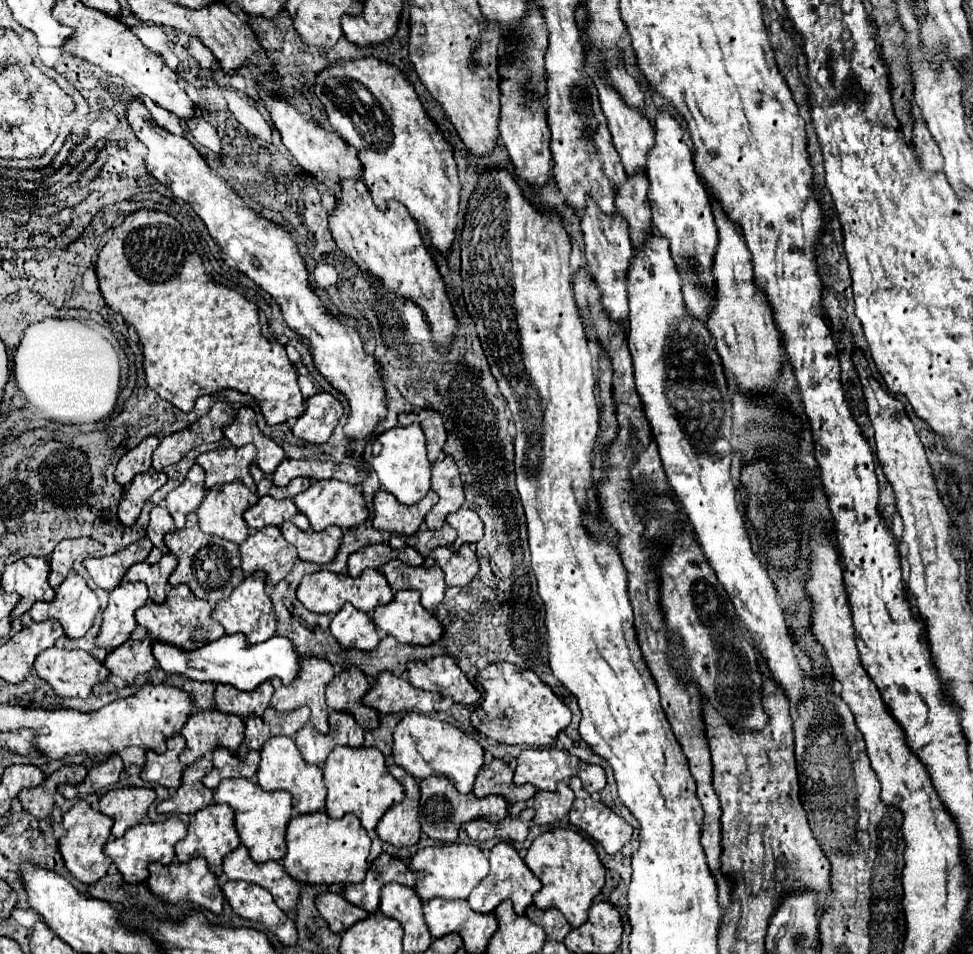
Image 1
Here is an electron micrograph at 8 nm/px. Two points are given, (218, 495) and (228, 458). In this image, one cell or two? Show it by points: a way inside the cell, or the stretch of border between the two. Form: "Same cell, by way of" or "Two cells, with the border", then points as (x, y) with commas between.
Two cells, with the border (207, 489), (214, 485), (240, 482), (244, 483), (248, 489), (256, 492)

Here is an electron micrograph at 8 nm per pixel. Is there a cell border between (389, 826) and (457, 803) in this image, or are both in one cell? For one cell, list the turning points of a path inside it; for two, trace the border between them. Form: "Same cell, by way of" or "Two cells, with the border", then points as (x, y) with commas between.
Two cells, with the border (419, 781), (421, 789), (421, 797), (419, 802), (421, 831)

